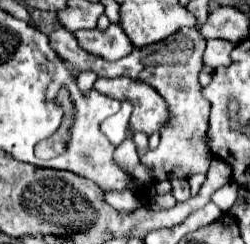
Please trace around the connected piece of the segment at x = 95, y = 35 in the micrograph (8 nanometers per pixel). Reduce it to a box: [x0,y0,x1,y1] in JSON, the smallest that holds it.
[75,25,135,61]

